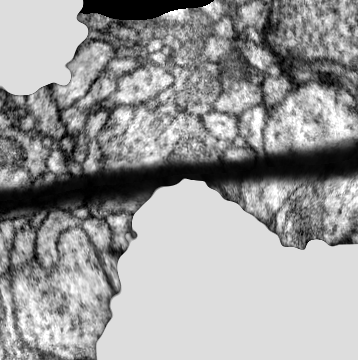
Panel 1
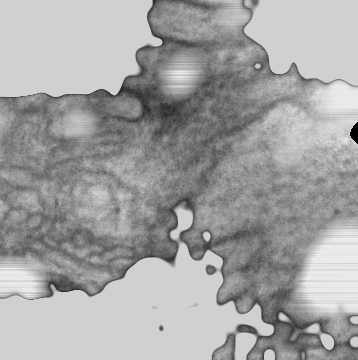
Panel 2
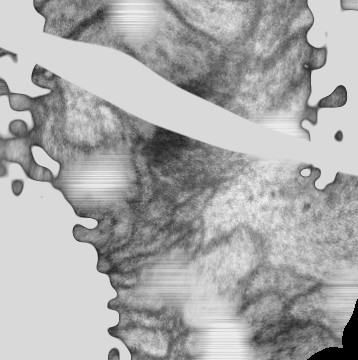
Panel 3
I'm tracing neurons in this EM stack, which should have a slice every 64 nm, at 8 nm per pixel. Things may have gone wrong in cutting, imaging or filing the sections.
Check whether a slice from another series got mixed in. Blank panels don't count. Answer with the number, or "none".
1

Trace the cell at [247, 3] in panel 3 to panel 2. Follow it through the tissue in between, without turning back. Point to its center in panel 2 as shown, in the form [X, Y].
[173, 20]

